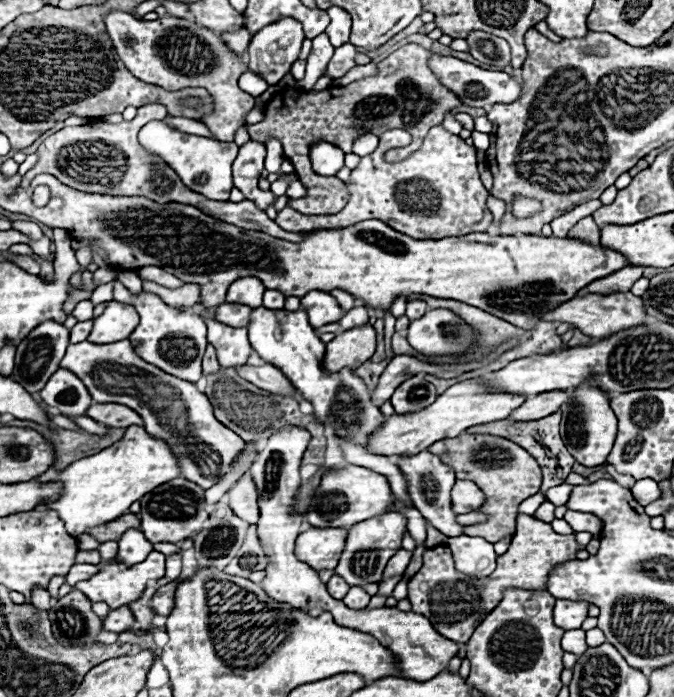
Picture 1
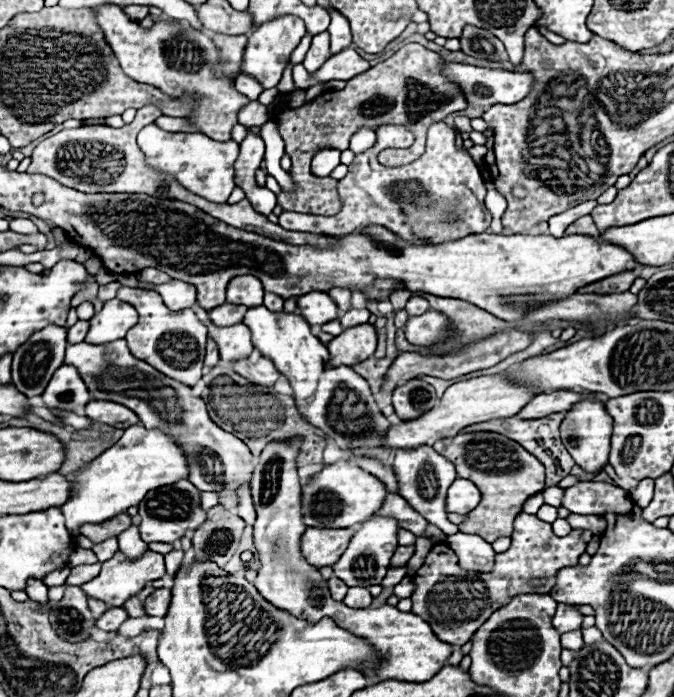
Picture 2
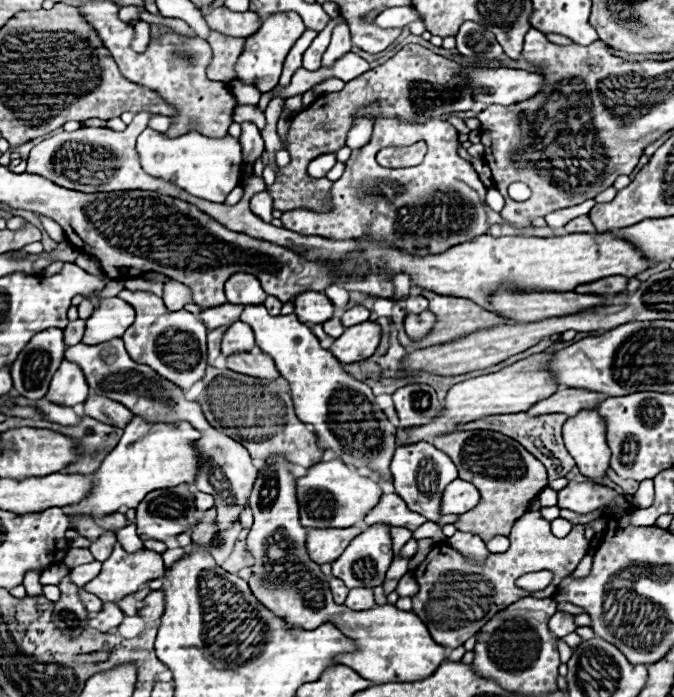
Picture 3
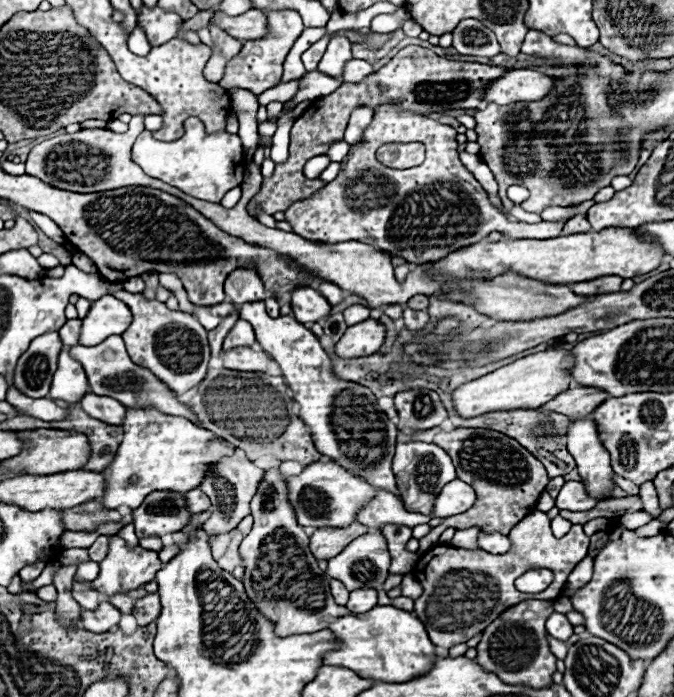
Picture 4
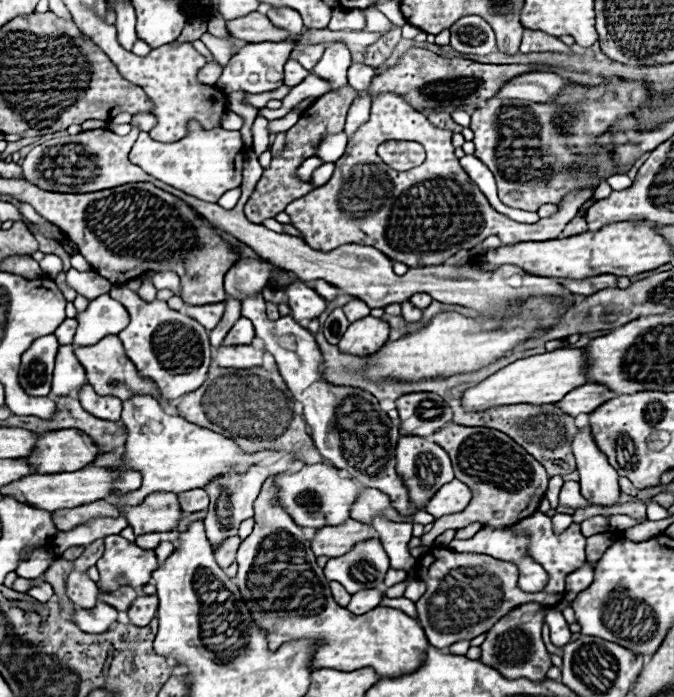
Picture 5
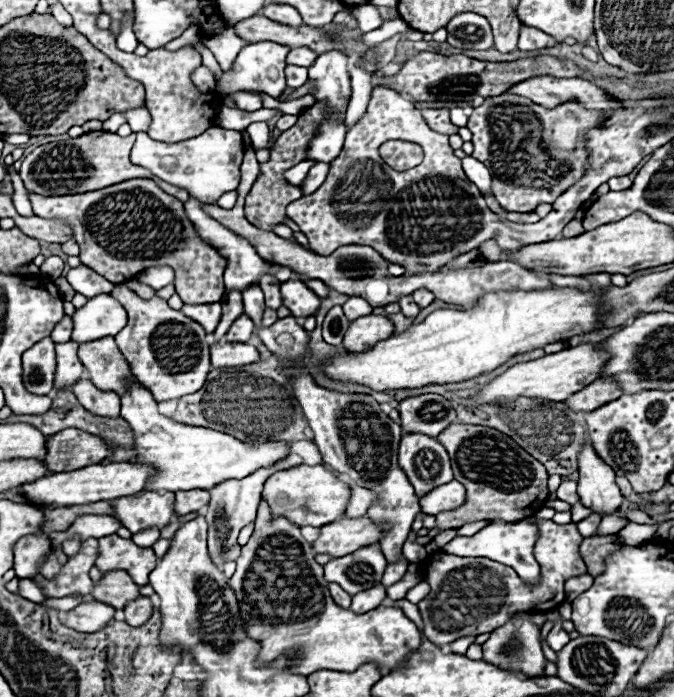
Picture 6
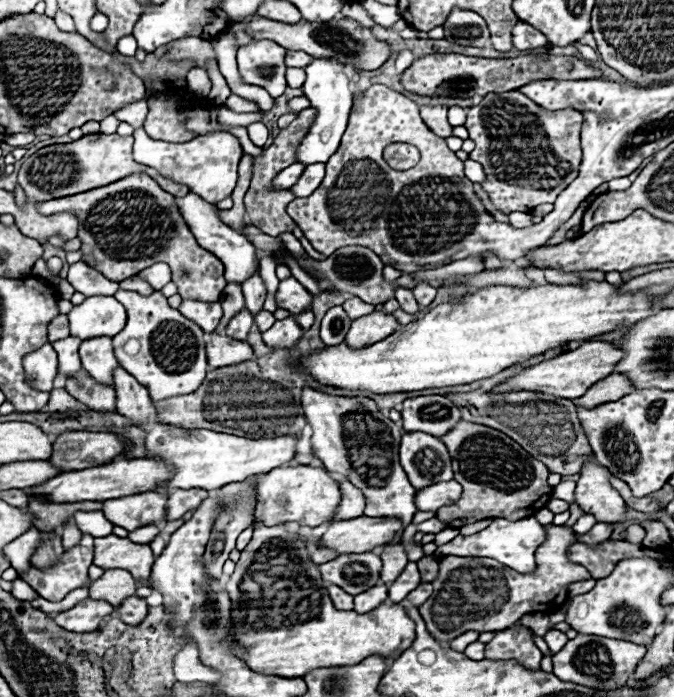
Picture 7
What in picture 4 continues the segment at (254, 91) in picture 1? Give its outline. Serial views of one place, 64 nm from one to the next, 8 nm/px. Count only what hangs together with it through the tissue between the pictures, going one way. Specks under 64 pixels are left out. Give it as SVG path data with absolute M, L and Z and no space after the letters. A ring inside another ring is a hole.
M236 88L230 92L230 100L232 100L232 112L240 120L238 136L242 138L246 158L250 160L254 156L254 150L258 148L258 128L256 128L258 102L256 102L256 94L246 92L242 88Z

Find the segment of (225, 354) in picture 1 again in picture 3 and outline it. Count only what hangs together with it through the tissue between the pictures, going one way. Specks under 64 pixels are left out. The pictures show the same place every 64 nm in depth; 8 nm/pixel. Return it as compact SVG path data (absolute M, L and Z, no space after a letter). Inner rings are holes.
M234 322L222 338L222 354L230 356L232 352L250 352L254 348L254 332L246 322Z

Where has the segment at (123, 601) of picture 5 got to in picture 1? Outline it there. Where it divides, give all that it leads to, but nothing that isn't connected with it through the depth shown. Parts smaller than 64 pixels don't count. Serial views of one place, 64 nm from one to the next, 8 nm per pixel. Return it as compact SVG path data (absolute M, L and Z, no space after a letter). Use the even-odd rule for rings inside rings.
M142 596L138 600L134 600L134 604L128 604L128 608L132 610L134 618L138 622L142 622L144 630L150 630L152 628L152 618L156 616L152 610L150 610L150 604L148 604L148 596Z

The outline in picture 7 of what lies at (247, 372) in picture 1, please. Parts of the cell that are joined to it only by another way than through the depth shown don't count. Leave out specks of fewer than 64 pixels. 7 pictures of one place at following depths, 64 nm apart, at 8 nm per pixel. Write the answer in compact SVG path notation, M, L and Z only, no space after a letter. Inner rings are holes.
M212 332L208 336L206 354L208 354L210 368L232 366L232 364L254 358L254 352L252 352L250 344L240 342L240 340L230 340L230 336L220 336L216 332Z

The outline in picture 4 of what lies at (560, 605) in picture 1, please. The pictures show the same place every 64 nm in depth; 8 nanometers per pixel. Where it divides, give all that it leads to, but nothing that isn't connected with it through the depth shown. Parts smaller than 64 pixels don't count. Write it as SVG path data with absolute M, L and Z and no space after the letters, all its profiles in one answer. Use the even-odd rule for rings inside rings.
M554 612L554 614L548 616L548 620L546 620L546 630L548 630L548 634L550 634L552 638L556 638L556 640L560 640L560 642L566 642L566 640L574 634L574 632L572 632L572 624L566 620L564 614L558 614L558 612Z

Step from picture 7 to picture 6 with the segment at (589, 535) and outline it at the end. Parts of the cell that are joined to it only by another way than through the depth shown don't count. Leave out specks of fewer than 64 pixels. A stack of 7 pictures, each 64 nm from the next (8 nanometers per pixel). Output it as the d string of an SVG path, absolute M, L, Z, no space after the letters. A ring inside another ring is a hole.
M604 516L594 536L610 536L610 534L616 534L616 532L620 532L626 524L628 524L626 518L620 518L620 516Z

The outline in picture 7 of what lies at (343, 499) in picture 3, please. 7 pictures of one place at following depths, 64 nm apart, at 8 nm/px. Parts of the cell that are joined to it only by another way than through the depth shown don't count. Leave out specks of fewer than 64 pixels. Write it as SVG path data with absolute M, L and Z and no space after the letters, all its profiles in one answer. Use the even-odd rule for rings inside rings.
M296 466L296 468L274 468L268 474L258 476L254 486L254 528L262 524L284 524L300 522L302 526L320 526L322 522L332 520L334 510L340 504L338 484L328 476L324 468Z

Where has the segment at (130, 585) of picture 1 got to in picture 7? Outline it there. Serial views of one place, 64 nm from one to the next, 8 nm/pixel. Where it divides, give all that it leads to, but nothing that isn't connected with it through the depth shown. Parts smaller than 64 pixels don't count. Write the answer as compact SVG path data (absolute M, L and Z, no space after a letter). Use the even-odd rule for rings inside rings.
M114 534L94 538L94 564L100 568L122 568L134 578L148 578L154 556L148 544L134 544Z

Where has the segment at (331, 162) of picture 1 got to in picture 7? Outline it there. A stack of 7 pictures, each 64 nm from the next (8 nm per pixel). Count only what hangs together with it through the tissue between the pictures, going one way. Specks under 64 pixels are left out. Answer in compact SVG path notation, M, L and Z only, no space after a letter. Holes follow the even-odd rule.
M292 164L290 168L286 168L286 170L282 170L282 172L278 172L278 176L272 180L272 186L270 188L290 188L290 186L294 186L296 184L296 180L298 180L298 176L304 172L304 164Z

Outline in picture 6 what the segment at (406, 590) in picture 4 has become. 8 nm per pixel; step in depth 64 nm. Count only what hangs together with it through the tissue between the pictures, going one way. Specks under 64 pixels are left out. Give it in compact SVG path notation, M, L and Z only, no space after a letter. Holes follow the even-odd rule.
M420 582L420 584L416 584L416 588L412 592L406 594L406 600L410 600L412 604L418 604L420 600L424 600L428 596L428 592L430 592L430 584Z

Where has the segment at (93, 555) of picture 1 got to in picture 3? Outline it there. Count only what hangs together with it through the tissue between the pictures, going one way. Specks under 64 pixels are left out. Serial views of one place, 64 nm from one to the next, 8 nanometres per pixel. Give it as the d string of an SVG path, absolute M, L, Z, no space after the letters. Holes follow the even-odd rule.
M70 548L70 552L66 554L64 564L66 564L68 568L76 568L76 566L88 564L88 562L92 562L92 560L94 560L94 558L92 558L92 554L88 552L88 548Z

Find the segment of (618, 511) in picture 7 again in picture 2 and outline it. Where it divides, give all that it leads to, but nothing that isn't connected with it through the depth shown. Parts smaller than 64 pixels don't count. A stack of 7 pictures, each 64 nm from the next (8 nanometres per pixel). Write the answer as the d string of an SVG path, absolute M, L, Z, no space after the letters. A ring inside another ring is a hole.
M598 398L582 400L570 412L566 412L566 418L560 424L560 434L562 434L562 442L566 450L572 454L572 458L584 472L598 474L608 464L612 418L606 414L604 404Z

